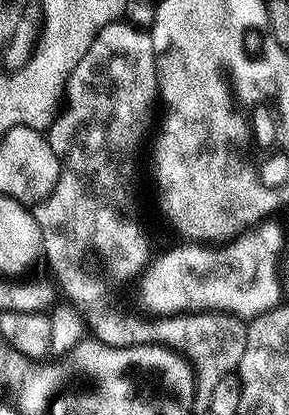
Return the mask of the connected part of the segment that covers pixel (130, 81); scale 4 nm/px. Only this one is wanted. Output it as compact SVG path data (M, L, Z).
M119 21L110 23L104 29L98 31L98 35L88 45L88 53L80 57L80 61L70 70L70 75L66 78L66 89L64 92L64 102L60 110L50 122L48 128L48 138L52 145L52 153L56 153L58 158L58 179L54 182L54 188L45 200L33 208L32 214L36 225L42 234L42 253L45 262L50 262L49 274L56 284L57 290L67 295L65 297L74 307L81 312L85 307L90 307L90 303L104 303L100 299L108 299L106 303L112 305L116 302L116 291L120 290L122 283L133 284L135 280L146 270L151 262L150 239L146 236L146 231L142 228L142 223L138 220L138 199L134 196L134 190L138 187L138 158L142 155L142 146L147 146L152 135L152 128L156 123L156 108L159 106L158 98L158 70L154 60L154 46L149 30L135 27L129 21Z

